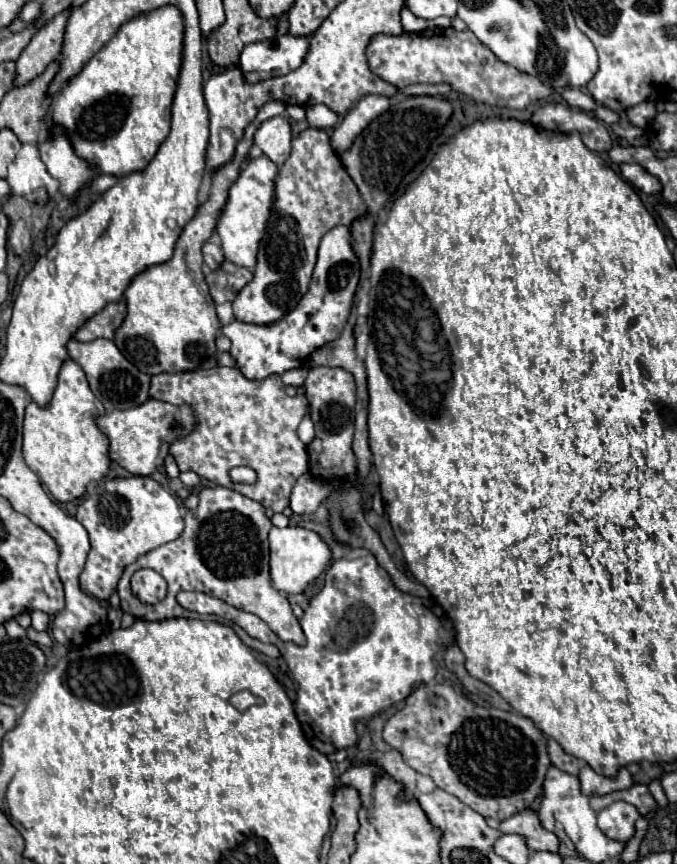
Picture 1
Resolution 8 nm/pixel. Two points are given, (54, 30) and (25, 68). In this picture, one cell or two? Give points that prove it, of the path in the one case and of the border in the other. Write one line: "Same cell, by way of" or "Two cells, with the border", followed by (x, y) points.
Same cell, by way of (46, 40), (39, 54)

